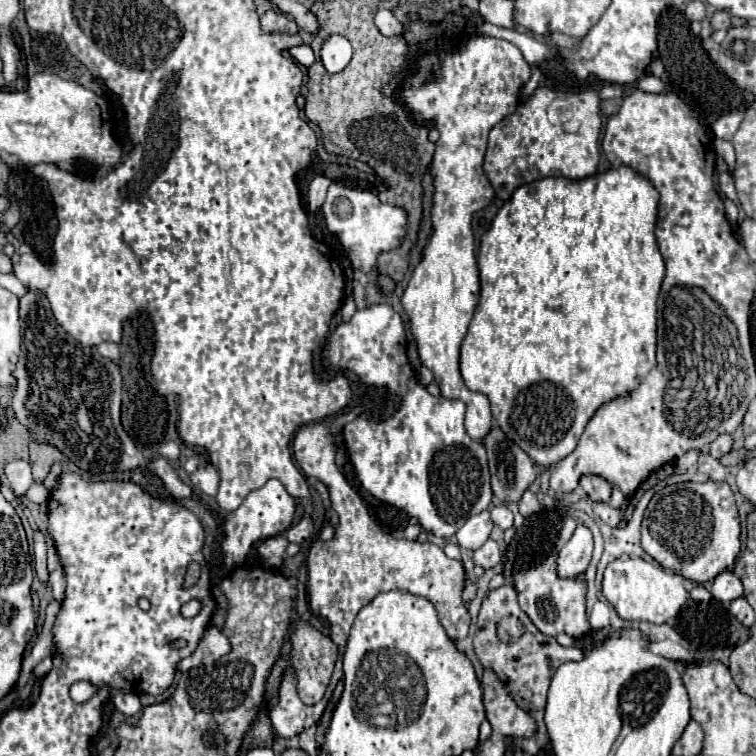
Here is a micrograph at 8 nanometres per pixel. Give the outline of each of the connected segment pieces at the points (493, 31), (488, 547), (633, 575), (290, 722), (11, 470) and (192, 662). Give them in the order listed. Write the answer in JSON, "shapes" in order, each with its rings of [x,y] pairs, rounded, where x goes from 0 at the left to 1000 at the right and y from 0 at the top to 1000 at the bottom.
{"shapes":[[[[640,29],[640,34],[638,34],[638,45],[640,48],[651,48],[651,50],[664,50],[664,53],[672,53],[672,56],[683,58],[690,66],[696,82],[704,90],[712,90],[714,82],[728,79],[735,71],[733,63],[728,63],[722,56],[712,53],[704,45],[690,45],[690,42],[672,40],[672,37],[661,37],[661,34],[656,37],[653,32],[646,32],[646,29]]],[[[643,714],[630,730],[627,730],[627,746],[630,749],[638,749],[640,754],[648,754],[653,751],[659,743],[664,741],[664,733],[661,733],[661,725],[653,714]]],[[[849,738],[807,743],[799,754],[796,786],[815,804],[823,820],[852,820],[862,825],[878,825],[896,817],[899,804],[910,794],[905,765],[899,759],[878,754],[873,746],[854,743]]],[[[378,886],[370,905],[368,931],[360,937],[360,952],[357,952],[365,966],[365,974],[386,976],[386,974],[394,974],[399,966],[418,960],[434,929],[437,929],[437,921],[429,921],[421,931],[402,934],[402,929],[394,923],[394,915],[392,915],[389,886]]],[[[16,608],[5,616],[5,627],[13,635],[13,643],[19,648],[21,656],[34,653],[34,648],[40,646],[40,640],[45,638],[42,624],[40,624],[40,614],[32,608]]],[[[275,828],[267,839],[267,847],[265,847],[265,854],[249,868],[243,870],[238,878],[235,878],[235,886],[251,886],[257,881],[265,881],[265,878],[280,878],[286,876],[288,870],[294,870],[296,865],[304,862],[304,849],[302,844],[286,831],[286,828]]]]}

